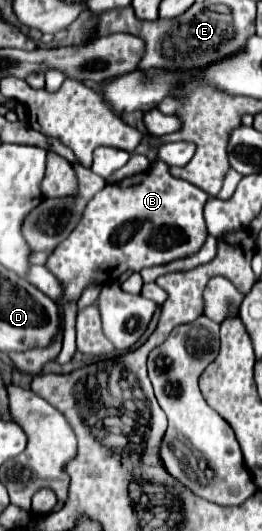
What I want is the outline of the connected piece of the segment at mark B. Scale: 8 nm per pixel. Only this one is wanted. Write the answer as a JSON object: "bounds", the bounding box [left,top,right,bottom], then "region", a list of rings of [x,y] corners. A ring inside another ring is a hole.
{"bounds":[47,162,209,318],"region":[[[153,162],[149,172],[141,172],[121,182],[107,184],[85,206],[83,216],[75,226],[75,230],[69,234],[69,238],[63,240],[61,246],[55,246],[51,258],[47,258],[47,268],[51,270],[51,274],[55,274],[55,278],[59,278],[59,282],[63,282],[63,298],[55,302],[59,306],[61,318],[63,318],[63,302],[77,302],[83,290],[93,282],[111,284],[127,270],[141,272],[143,268],[167,264],[171,260],[195,254],[207,238],[207,228],[203,220],[203,206],[207,198],[209,196],[191,182],[173,178],[165,162]]]}

